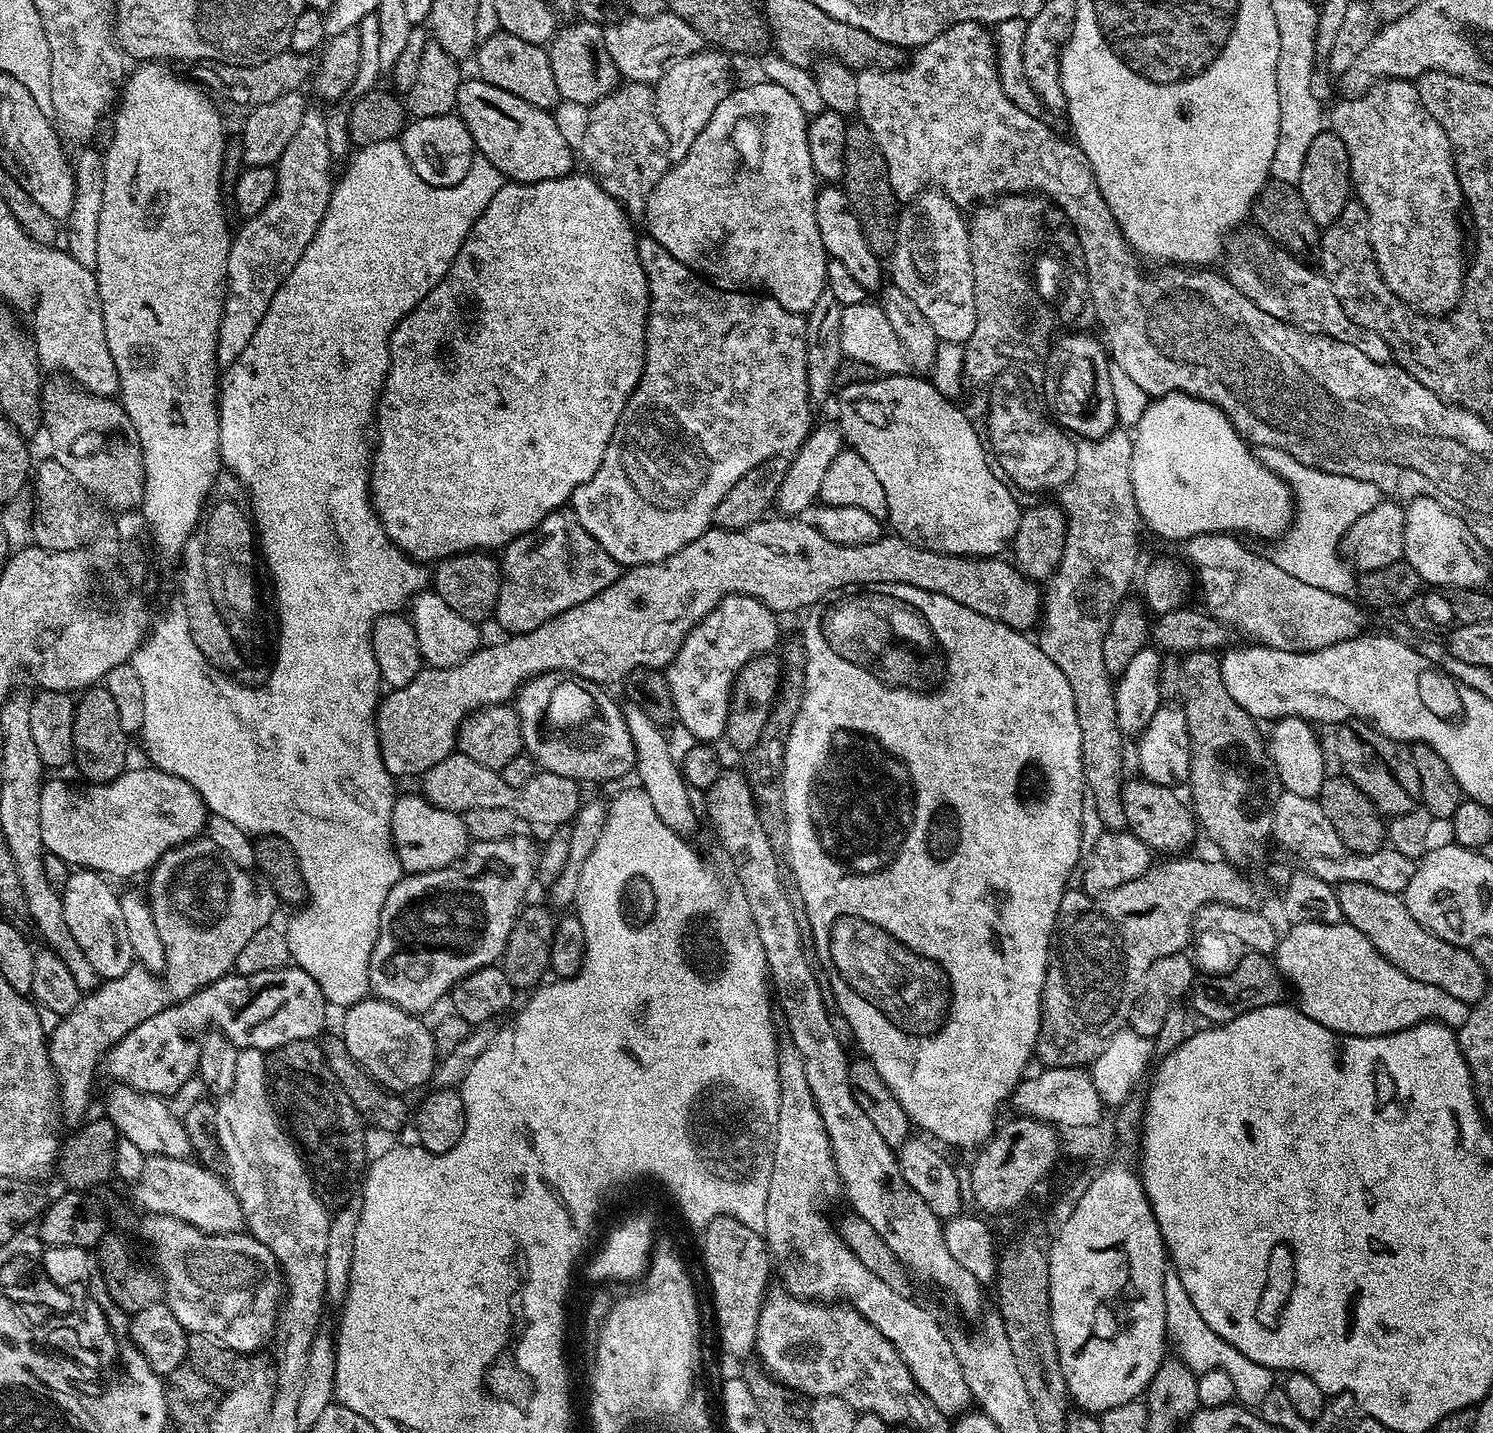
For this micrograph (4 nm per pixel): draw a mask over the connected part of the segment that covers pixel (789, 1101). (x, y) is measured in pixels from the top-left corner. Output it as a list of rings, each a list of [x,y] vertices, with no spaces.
[[[781,1039],[778,1047],[780,1049],[778,1130],[774,1146],[774,1166],[770,1174],[770,1194],[766,1194],[766,1226],[762,1235],[775,1267],[776,1264],[780,1267],[779,1283],[793,1296],[817,1302],[841,1300],[857,1308],[894,1345],[904,1359],[904,1365],[912,1372],[917,1389],[945,1416],[955,1417],[973,1403],[973,1398],[970,1386],[966,1386],[966,1378],[960,1369],[956,1351],[952,1348],[949,1333],[944,1333],[939,1322],[922,1305],[915,1304],[912,1296],[894,1294],[894,1290],[890,1290],[890,1286],[886,1286],[886,1282],[878,1278],[878,1274],[872,1274],[844,1245],[844,1239],[841,1238],[839,1231],[833,1225],[831,1228],[827,1218],[820,1213],[836,1195],[838,1197],[841,1195],[840,1175],[832,1157],[830,1138],[826,1134],[822,1114],[818,1114],[814,1094],[810,1094],[810,1086],[806,1083],[806,1070],[802,1066],[802,1058],[792,1045],[791,1039]]]

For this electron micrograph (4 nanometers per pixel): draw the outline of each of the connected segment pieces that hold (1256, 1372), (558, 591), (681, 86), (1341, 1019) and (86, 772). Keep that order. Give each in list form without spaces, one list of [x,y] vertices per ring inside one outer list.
[[[1169,1266],[1164,1270],[1162,1278],[1162,1295],[1166,1298],[1166,1326],[1168,1327],[1168,1340],[1176,1347],[1175,1355],[1185,1364],[1191,1372],[1201,1374],[1218,1368],[1225,1371],[1230,1376],[1235,1392],[1235,1399],[1244,1406],[1258,1406],[1262,1398],[1266,1398],[1266,1393],[1274,1386],[1273,1369],[1262,1366],[1246,1354],[1234,1350],[1230,1342],[1218,1338],[1210,1326],[1206,1326],[1202,1314],[1198,1314],[1198,1309],[1194,1302],[1190,1302],[1190,1294],[1186,1294],[1186,1289],[1182,1286],[1182,1278],[1178,1278],[1175,1268]]]
[[[571,510],[550,513],[535,530],[505,544],[499,561],[500,593],[494,620],[508,634],[542,626],[542,622],[594,598],[594,594],[602,594],[622,571],[622,565],[585,530]]]
[[[701,50],[672,61],[656,81],[656,113],[658,122],[662,122],[662,130],[666,130],[669,161],[675,162],[690,154],[694,138],[706,130],[706,122],[710,122],[718,102],[722,102],[722,98],[726,98],[732,91],[734,81],[728,69],[728,60],[729,53],[723,50]]]
[[[1302,922],[1291,925],[1289,932],[1279,937],[1274,951],[1276,971],[1296,991],[1295,1003],[1314,1022],[1326,1026],[1331,1032],[1342,1036],[1388,1036],[1392,1032],[1401,1032],[1421,1022],[1436,1021],[1446,1027],[1459,1030],[1466,1022],[1470,1005],[1454,994],[1446,994],[1438,986],[1430,986],[1402,974],[1362,934],[1362,930],[1353,924],[1323,924],[1322,922]]]
[[[103,686],[83,689],[75,701],[74,734],[72,735],[72,758],[77,768],[89,785],[106,784],[118,778],[129,767],[129,733],[122,730],[118,722],[118,710],[110,690]]]

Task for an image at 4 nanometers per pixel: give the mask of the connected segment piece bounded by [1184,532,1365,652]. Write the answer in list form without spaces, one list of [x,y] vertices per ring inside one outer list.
[[[1212,532],[1208,536],[1193,536],[1187,541],[1188,544],[1184,548],[1187,563],[1190,565],[1191,571],[1194,573],[1195,583],[1200,584],[1200,596],[1204,599],[1202,605],[1203,611],[1211,615],[1214,619],[1220,620],[1221,623],[1228,626],[1232,630],[1241,628],[1253,641],[1259,642],[1261,645],[1268,645],[1272,648],[1288,649],[1292,652],[1314,652],[1322,647],[1330,647],[1334,643],[1346,642],[1347,639],[1354,639],[1365,631],[1364,628],[1364,612],[1365,609],[1359,603],[1351,604],[1351,599],[1348,596],[1339,596],[1338,594],[1330,594],[1326,590],[1318,590],[1318,586],[1309,586],[1307,582],[1301,582],[1299,578],[1294,578],[1294,574],[1286,574],[1286,570],[1282,570],[1282,566],[1278,566],[1267,555],[1259,556],[1256,552],[1251,552],[1246,545],[1243,544],[1243,539],[1237,538],[1235,535],[1227,532]]]

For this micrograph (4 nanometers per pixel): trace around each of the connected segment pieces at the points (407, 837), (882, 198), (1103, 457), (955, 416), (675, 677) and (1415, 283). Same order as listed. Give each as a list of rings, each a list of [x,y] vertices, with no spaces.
[[[397,795],[392,807],[392,842],[405,873],[429,872],[450,868],[470,847],[470,837],[463,819],[457,813],[447,812],[428,803],[423,795]]]
[[[863,122],[849,123],[846,130],[846,158],[842,184],[846,189],[849,206],[856,211],[860,229],[870,250],[881,258],[887,257],[896,249],[896,235],[902,208],[890,186],[886,158]]]
[[[1113,434],[1105,436],[1103,440],[1092,441],[1092,444],[1085,450],[1082,463],[1080,463],[1080,481],[1082,482],[1080,492],[1084,492],[1084,496],[1088,496],[1088,500],[1084,500],[1084,504],[1080,504],[1080,508],[1076,508],[1076,504],[1068,504],[1064,510],[1065,512],[1072,508],[1072,512],[1067,515],[1068,533],[1065,535],[1065,552],[1062,554],[1061,562],[1047,585],[1049,588],[1046,588],[1046,595],[1042,600],[1042,619],[1038,624],[1038,633],[1040,632],[1038,643],[1041,650],[1047,654],[1050,662],[1054,662],[1058,666],[1058,670],[1062,670],[1062,674],[1066,674],[1066,682],[1070,682],[1070,691],[1074,694],[1074,710],[1078,714],[1078,726],[1082,734],[1084,782],[1086,788],[1093,792],[1098,815],[1104,823],[1105,829],[1109,832],[1119,832],[1126,825],[1126,810],[1122,810],[1122,790],[1126,779],[1126,773],[1124,773],[1124,743],[1126,743],[1126,737],[1121,732],[1116,721],[1116,690],[1113,677],[1109,676],[1106,670],[1106,662],[1102,662],[1102,642],[1106,638],[1110,618],[1116,613],[1117,604],[1129,595],[1128,587],[1131,586],[1132,579],[1136,576],[1136,559],[1140,556],[1140,540],[1136,535],[1139,534],[1140,528],[1142,529],[1142,521],[1134,498],[1134,486],[1132,485],[1132,441],[1133,437],[1131,435],[1119,436],[1119,434]]]
[[[916,374],[908,375],[881,375],[878,380],[860,380],[839,389],[838,427],[845,445],[862,454],[878,482],[882,482],[888,507],[886,520],[892,523],[891,531],[895,535],[919,548],[944,552],[947,556],[994,558],[1001,555],[1018,530],[1022,506],[1014,498],[1013,489],[993,468],[969,413],[967,416],[959,403],[942,395],[932,382]]]
[[[728,596],[694,630],[686,634],[686,638],[676,649],[676,656],[669,662],[666,675],[670,682],[670,694],[674,694],[676,720],[686,726],[694,734],[698,742],[716,742],[721,739],[726,730],[728,707],[732,701],[732,685],[736,682],[736,675],[746,666],[746,662],[758,655],[757,649],[752,649],[752,636],[776,636],[780,628],[772,624],[778,620],[777,613],[771,612],[758,598],[753,596]]]
[[[1381,80],[1380,83],[1363,92],[1361,96],[1340,98],[1340,101],[1333,106],[1332,112],[1330,108],[1330,124],[1338,134],[1338,138],[1342,138],[1342,142],[1346,142],[1346,150],[1350,154],[1354,196],[1368,215],[1368,241],[1372,247],[1372,257],[1376,260],[1376,265],[1386,286],[1390,286],[1392,293],[1403,304],[1409,304],[1421,316],[1447,316],[1460,303],[1460,295],[1464,289],[1466,252],[1464,256],[1464,228],[1460,225],[1460,212],[1462,216],[1462,209],[1465,207],[1466,201],[1458,182],[1456,163],[1452,157],[1450,138],[1446,138],[1446,130],[1442,130],[1442,126],[1428,113],[1426,106],[1422,106],[1420,89],[1411,80]]]

